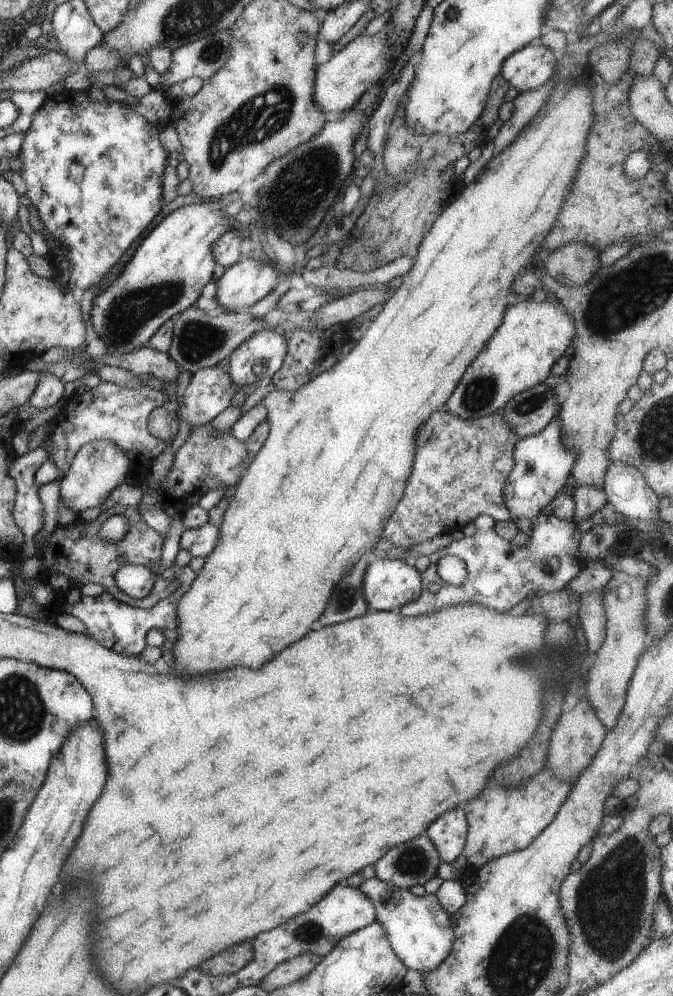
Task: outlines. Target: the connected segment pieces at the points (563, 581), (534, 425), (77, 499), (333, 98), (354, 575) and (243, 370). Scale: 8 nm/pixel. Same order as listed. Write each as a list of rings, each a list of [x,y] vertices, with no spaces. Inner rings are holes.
[[[536,514],[532,520],[532,533],[525,546],[515,546],[508,540],[504,540],[495,532],[495,523],[490,516],[478,516],[473,524],[476,526],[476,534],[474,536],[465,536],[462,540],[453,541],[442,550],[434,552],[430,558],[430,566],[421,573],[422,591],[421,596],[415,602],[406,604],[398,610],[402,616],[418,618],[418,616],[426,616],[432,612],[438,612],[442,608],[450,608],[450,606],[458,606],[458,604],[480,604],[484,608],[496,610],[496,612],[508,612],[514,606],[522,602],[522,600],[531,596],[534,592],[553,592],[564,589],[580,572],[582,572],[582,554],[578,554],[581,536],[583,535],[578,528],[576,520],[568,521],[557,518],[550,514]],[[444,556],[456,556],[466,564],[467,576],[461,586],[453,586],[447,584],[438,576],[436,562],[444,558]]]
[[[541,383],[516,394],[504,404],[504,408],[493,414],[500,414],[510,424],[516,438],[522,441],[542,432],[560,410],[554,389]]]
[[[96,440],[84,444],[75,455],[70,468],[60,482],[62,502],[79,514],[88,508],[101,506],[110,497],[110,492],[120,486],[129,476],[130,460],[128,454],[114,442]]]
[[[384,31],[374,36],[360,35],[354,38],[345,48],[335,53],[331,60],[315,68],[314,104],[324,113],[352,109],[358,104],[358,100],[362,100],[366,91],[380,85],[386,74],[394,68],[397,59],[390,50],[392,48],[386,42]]]
[[[367,555],[358,560],[354,568],[334,586],[332,596],[328,598],[328,606],[319,618],[323,627],[340,624],[367,614],[369,609],[364,600],[362,584],[371,559],[372,557]]]
[[[262,328],[258,332],[254,332],[246,342],[238,346],[232,354],[230,354],[230,364],[228,364],[228,374],[232,378],[235,387],[250,386],[260,380],[270,381],[276,372],[282,368],[284,358],[288,352],[288,342],[285,338],[286,334],[278,334],[274,330]]]

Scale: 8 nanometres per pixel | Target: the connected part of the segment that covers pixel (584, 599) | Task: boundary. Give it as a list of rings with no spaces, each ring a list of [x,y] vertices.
[[[588,592],[580,595],[579,626],[584,631],[587,654],[594,656],[604,643],[606,637],[606,614],[604,614],[602,594]]]

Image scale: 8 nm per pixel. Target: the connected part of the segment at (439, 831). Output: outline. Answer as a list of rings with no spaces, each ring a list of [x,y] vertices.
[[[462,806],[442,814],[426,830],[441,863],[453,864],[462,854],[468,833],[467,816]]]

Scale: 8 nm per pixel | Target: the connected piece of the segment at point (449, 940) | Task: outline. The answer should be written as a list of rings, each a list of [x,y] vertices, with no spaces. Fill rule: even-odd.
[[[377,877],[365,880],[359,890],[372,900],[376,921],[382,924],[394,954],[406,966],[406,970],[426,974],[440,967],[451,955],[455,938],[454,928],[452,928],[450,915],[442,908],[434,894],[415,896],[408,889],[396,888]]]

